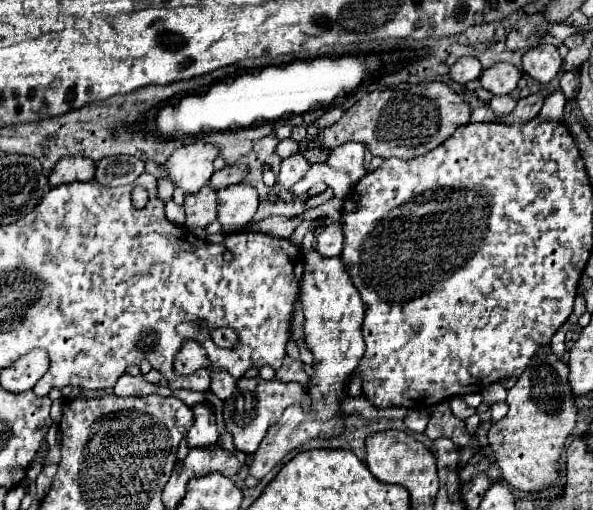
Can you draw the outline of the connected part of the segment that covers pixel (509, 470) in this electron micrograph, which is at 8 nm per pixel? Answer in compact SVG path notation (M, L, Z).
M539 345L527 369L507 391L505 403L509 405L509 413L489 429L487 439L495 463L499 465L503 479L519 491L541 491L543 487L557 483L559 455L577 421L575 399L569 393L567 375L569 369L565 361L553 353L551 345Z

